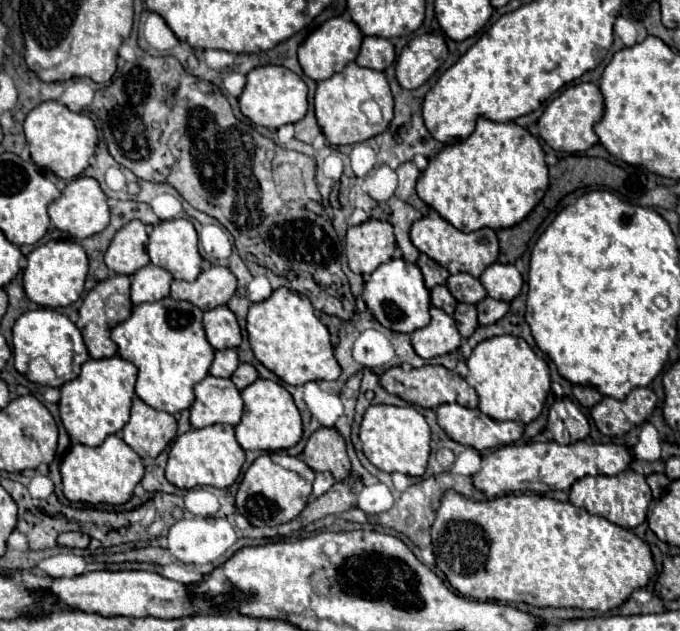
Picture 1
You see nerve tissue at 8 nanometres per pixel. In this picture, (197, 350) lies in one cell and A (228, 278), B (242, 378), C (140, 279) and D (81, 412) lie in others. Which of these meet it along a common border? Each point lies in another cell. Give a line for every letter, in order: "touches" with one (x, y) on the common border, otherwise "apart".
A: touches (188, 301)
B: apart
C: touches (151, 301)
D: touches (135, 366)

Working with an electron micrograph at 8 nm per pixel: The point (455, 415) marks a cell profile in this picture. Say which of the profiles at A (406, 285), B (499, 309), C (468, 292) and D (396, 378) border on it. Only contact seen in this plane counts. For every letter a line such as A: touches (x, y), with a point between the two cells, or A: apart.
A: apart
B: apart
C: apart
D: touches (457, 404)

